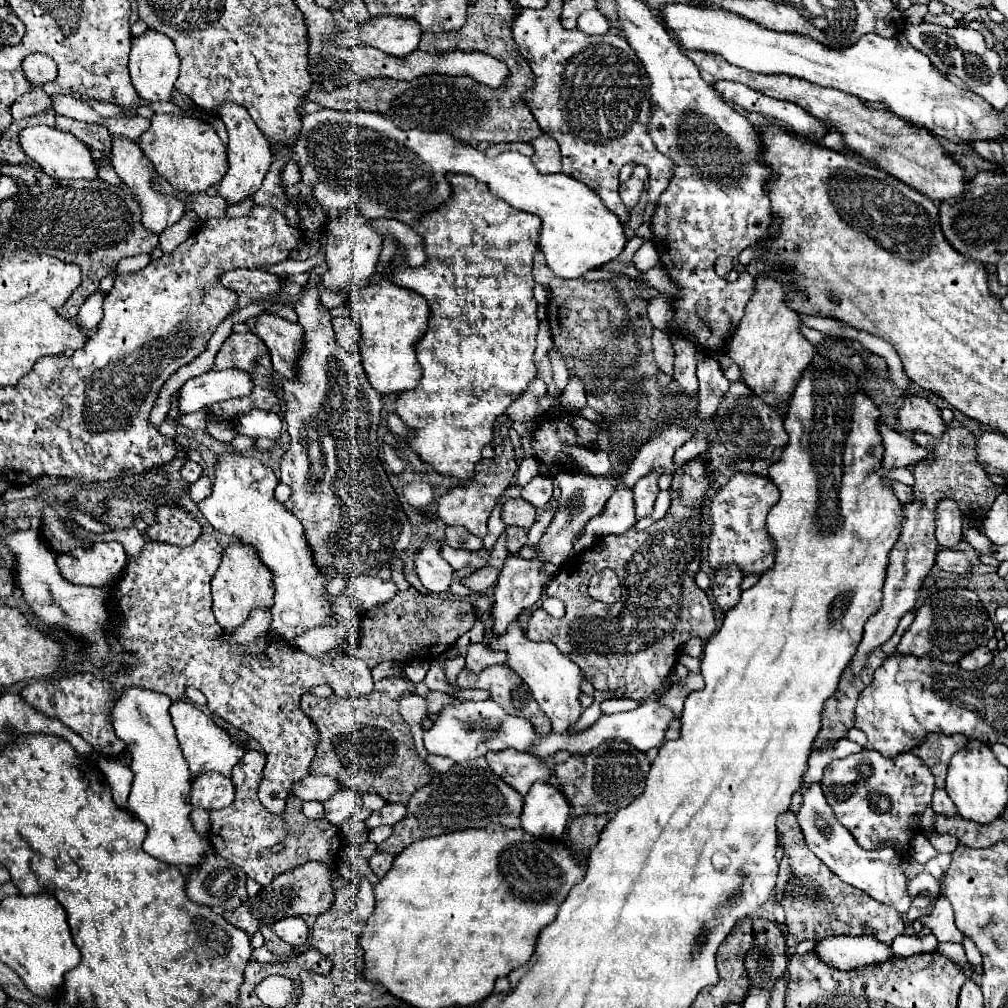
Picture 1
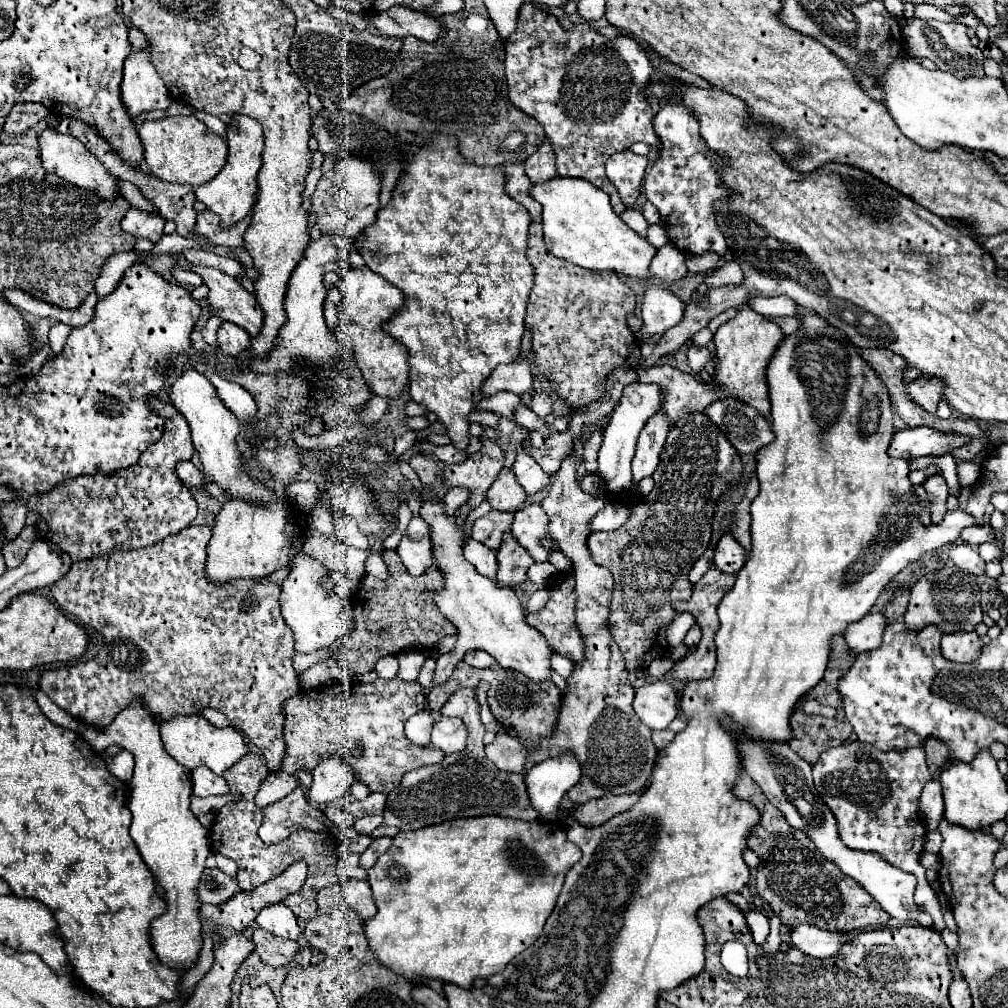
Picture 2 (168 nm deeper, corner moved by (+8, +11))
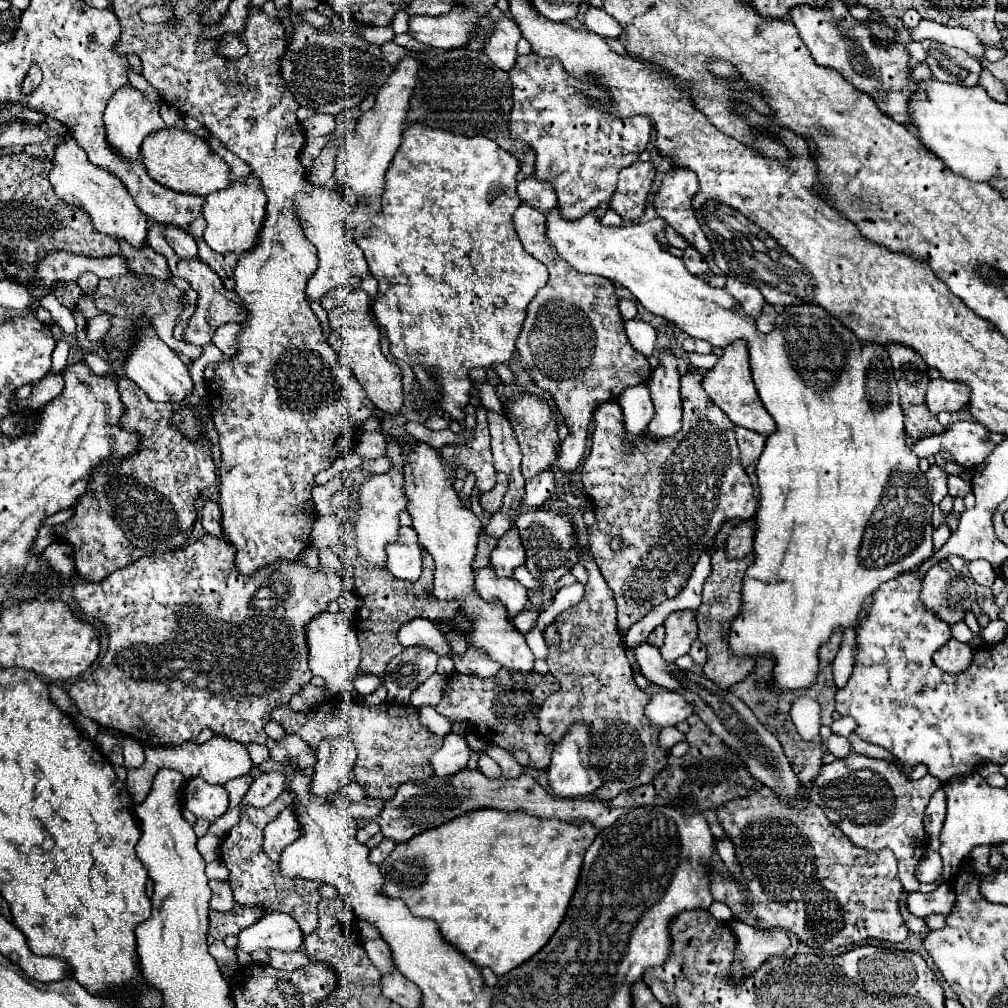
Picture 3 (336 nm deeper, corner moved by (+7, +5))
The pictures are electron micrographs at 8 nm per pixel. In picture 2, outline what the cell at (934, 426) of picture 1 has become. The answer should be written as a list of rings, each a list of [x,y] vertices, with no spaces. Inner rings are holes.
[[[929,375],[907,383],[907,391],[913,397],[913,401],[933,415],[937,411],[937,403],[943,399],[943,389],[945,389],[943,379],[929,377]]]

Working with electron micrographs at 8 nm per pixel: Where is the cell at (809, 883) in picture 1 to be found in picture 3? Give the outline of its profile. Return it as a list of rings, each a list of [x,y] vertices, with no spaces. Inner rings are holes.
[[[768,787],[732,799],[718,807],[716,813],[736,845],[736,857],[754,903],[748,913],[744,887],[740,883],[732,887],[732,879],[724,879],[714,871],[710,875],[714,901],[726,903],[736,919],[756,929],[780,927],[794,933],[802,943],[824,951],[864,939],[902,943],[908,937],[898,903],[903,886],[892,851],[860,851],[814,803],[806,815],[796,815]]]

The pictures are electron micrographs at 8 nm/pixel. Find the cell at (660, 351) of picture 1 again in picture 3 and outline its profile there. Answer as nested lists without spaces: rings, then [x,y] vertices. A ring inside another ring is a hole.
[[[734,341],[724,347],[724,353],[714,369],[710,369],[702,379],[704,391],[710,391],[710,399],[728,415],[734,425],[760,431],[762,435],[770,435],[776,429],[774,419],[766,415],[762,401],[758,399],[758,391],[754,391],[754,379],[750,379],[750,355],[746,351],[746,341]]]

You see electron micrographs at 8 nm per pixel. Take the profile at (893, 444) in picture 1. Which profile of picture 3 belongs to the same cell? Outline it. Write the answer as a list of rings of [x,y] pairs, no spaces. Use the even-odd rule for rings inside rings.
[[[958,421],[958,423],[952,423],[940,435],[934,433],[918,439],[910,449],[920,459],[928,459],[940,451],[948,451],[958,465],[976,467],[984,463],[986,457],[994,451],[994,447],[1004,439],[1006,437],[1002,433],[992,433],[980,423]]]

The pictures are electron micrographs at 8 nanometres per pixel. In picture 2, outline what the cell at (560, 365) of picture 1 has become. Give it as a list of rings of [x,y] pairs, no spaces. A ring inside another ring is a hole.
[[[535,393],[535,395],[533,395],[531,409],[533,409],[539,417],[549,415],[551,409],[553,409],[553,403],[551,403],[551,399],[549,399],[549,393]]]

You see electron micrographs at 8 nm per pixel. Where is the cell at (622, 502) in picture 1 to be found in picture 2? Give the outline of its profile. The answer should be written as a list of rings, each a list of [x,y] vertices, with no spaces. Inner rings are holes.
[[[631,383],[625,385],[623,395],[617,403],[617,407],[613,409],[607,427],[605,427],[605,439],[599,451],[599,473],[607,483],[607,491],[609,493],[621,493],[625,489],[631,489],[633,479],[631,479],[631,459],[635,455],[635,443],[637,437],[643,429],[643,425],[647,423],[647,419],[657,413],[657,409],[661,407],[661,391],[659,385],[645,385],[645,383]]]

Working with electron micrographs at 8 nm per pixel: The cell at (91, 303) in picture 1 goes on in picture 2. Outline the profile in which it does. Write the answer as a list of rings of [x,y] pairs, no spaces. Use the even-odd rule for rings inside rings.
[[[57,323],[57,325],[53,325],[49,329],[49,347],[51,347],[51,353],[49,353],[47,359],[55,359],[55,357],[61,355],[69,331],[71,331],[71,327],[65,325],[65,323]]]

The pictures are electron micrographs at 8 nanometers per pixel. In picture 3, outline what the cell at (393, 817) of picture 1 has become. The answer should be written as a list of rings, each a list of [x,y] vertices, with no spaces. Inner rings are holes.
[[[366,797],[366,799],[362,799],[360,803],[348,803],[348,805],[344,807],[344,811],[346,811],[352,819],[356,819],[356,821],[360,821],[360,819],[370,821],[370,819],[376,819],[376,817],[382,813],[382,807],[384,807],[384,801],[382,801],[382,799]]]

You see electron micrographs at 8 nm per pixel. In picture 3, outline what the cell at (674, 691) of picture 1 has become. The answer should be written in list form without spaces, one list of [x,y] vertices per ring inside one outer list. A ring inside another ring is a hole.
[[[718,549],[712,553],[712,573],[704,583],[702,591],[702,605],[696,609],[696,621],[698,621],[698,641],[704,643],[708,651],[708,659],[704,665],[704,675],[716,683],[722,689],[728,689],[730,685],[742,681],[754,667],[754,659],[738,659],[728,649],[728,629],[734,617],[740,613],[740,591],[742,591],[742,579],[752,563],[752,555],[746,559],[728,559],[724,549]]]

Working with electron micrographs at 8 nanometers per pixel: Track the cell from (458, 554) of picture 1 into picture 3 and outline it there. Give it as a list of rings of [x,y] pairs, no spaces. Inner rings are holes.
[[[490,565],[476,571],[476,587],[484,599],[500,599],[506,605],[510,619],[528,605],[528,589],[516,579],[498,577]]]

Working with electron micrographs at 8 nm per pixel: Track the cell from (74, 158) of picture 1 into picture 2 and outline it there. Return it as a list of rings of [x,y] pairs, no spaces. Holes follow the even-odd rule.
[[[45,129],[41,135],[39,135],[39,153],[41,153],[41,161],[43,161],[43,167],[47,173],[55,173],[59,175],[61,179],[65,179],[67,183],[83,189],[83,191],[91,191],[95,193],[97,197],[109,201],[113,199],[117,193],[119,193],[119,179],[113,177],[105,167],[103,163],[91,155],[83,143],[79,143],[75,137],[71,135],[61,135],[61,133],[55,133],[53,129]]]

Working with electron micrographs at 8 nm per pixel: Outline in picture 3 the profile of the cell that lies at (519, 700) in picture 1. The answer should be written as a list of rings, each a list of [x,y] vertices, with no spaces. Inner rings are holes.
[[[500,669],[498,675],[490,679],[480,679],[474,675],[454,673],[448,677],[442,699],[436,705],[436,711],[450,721],[466,721],[472,729],[486,741],[494,743],[506,751],[526,751],[530,757],[530,769],[546,769],[554,751],[554,741],[548,735],[542,735],[538,727],[538,711],[542,703],[552,695],[550,683],[540,673],[518,675],[508,669]]]

